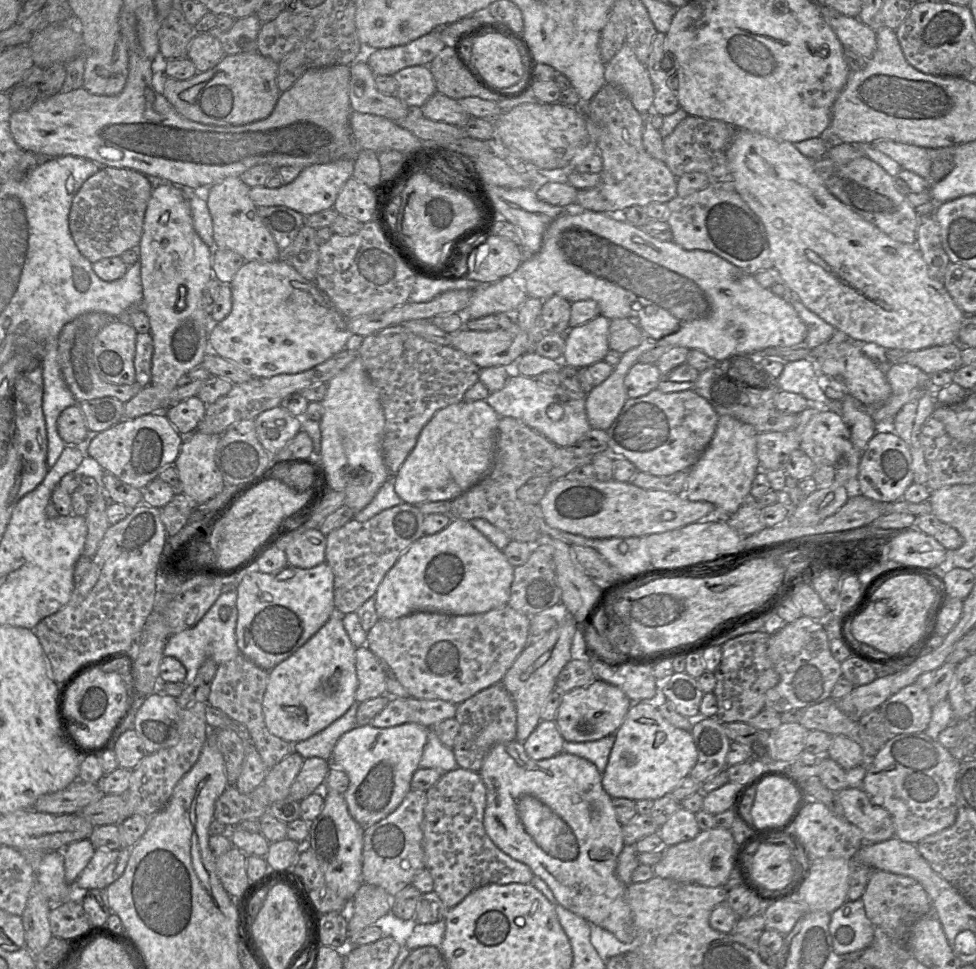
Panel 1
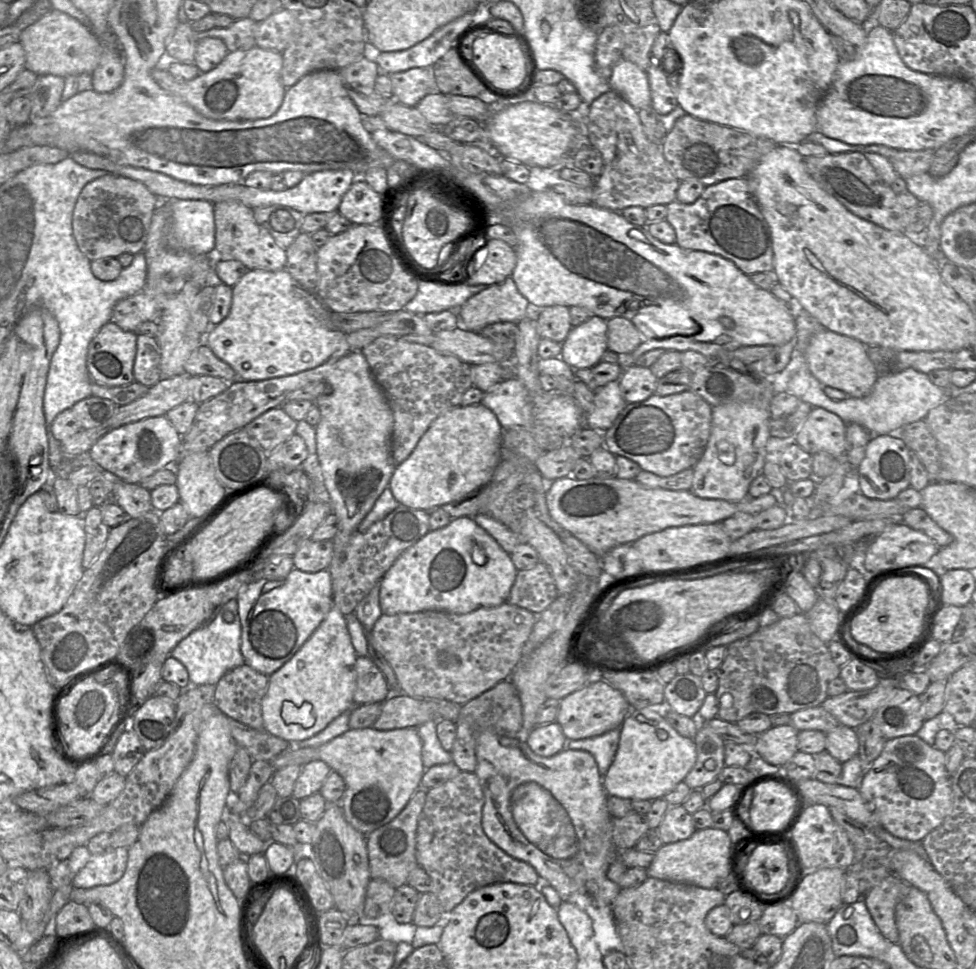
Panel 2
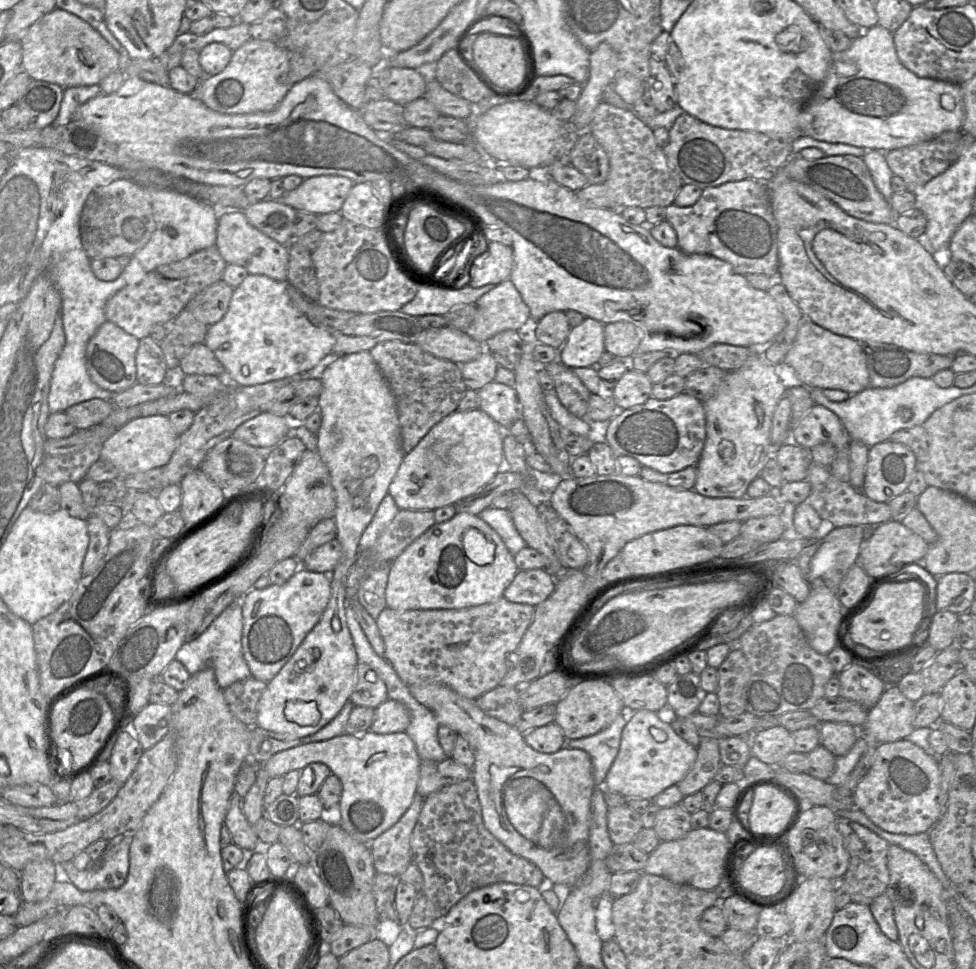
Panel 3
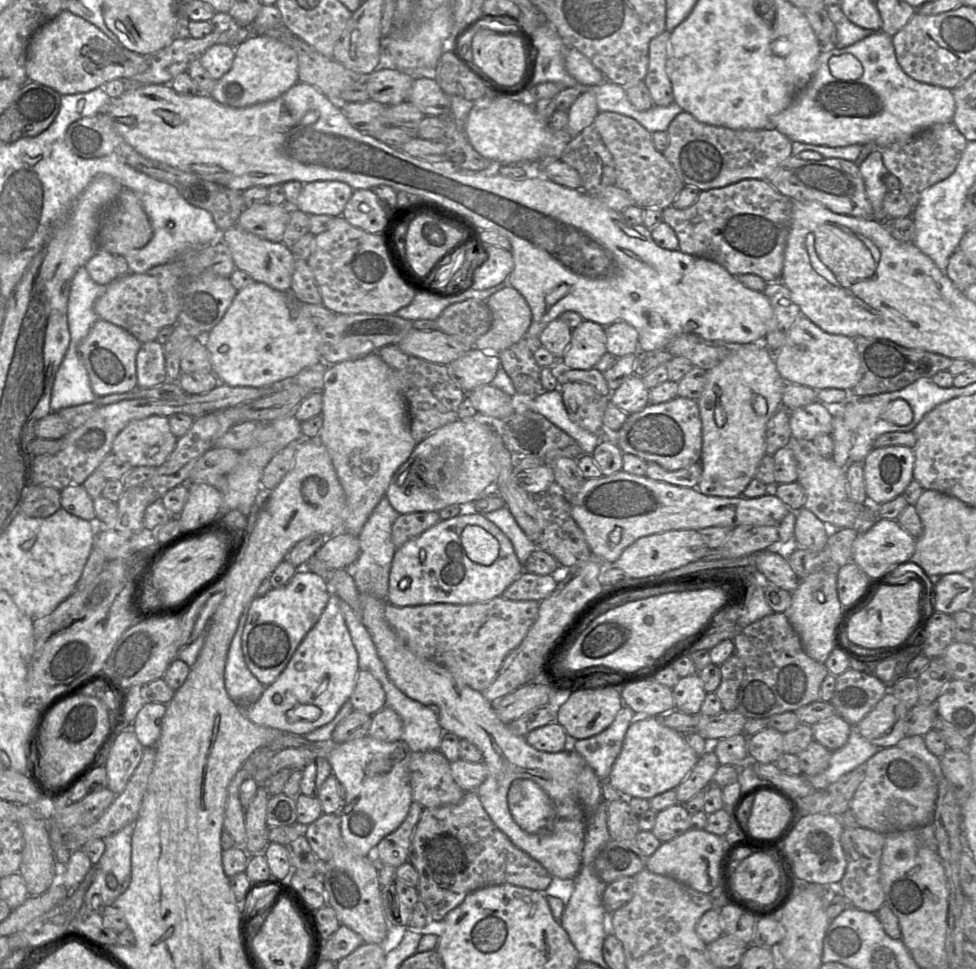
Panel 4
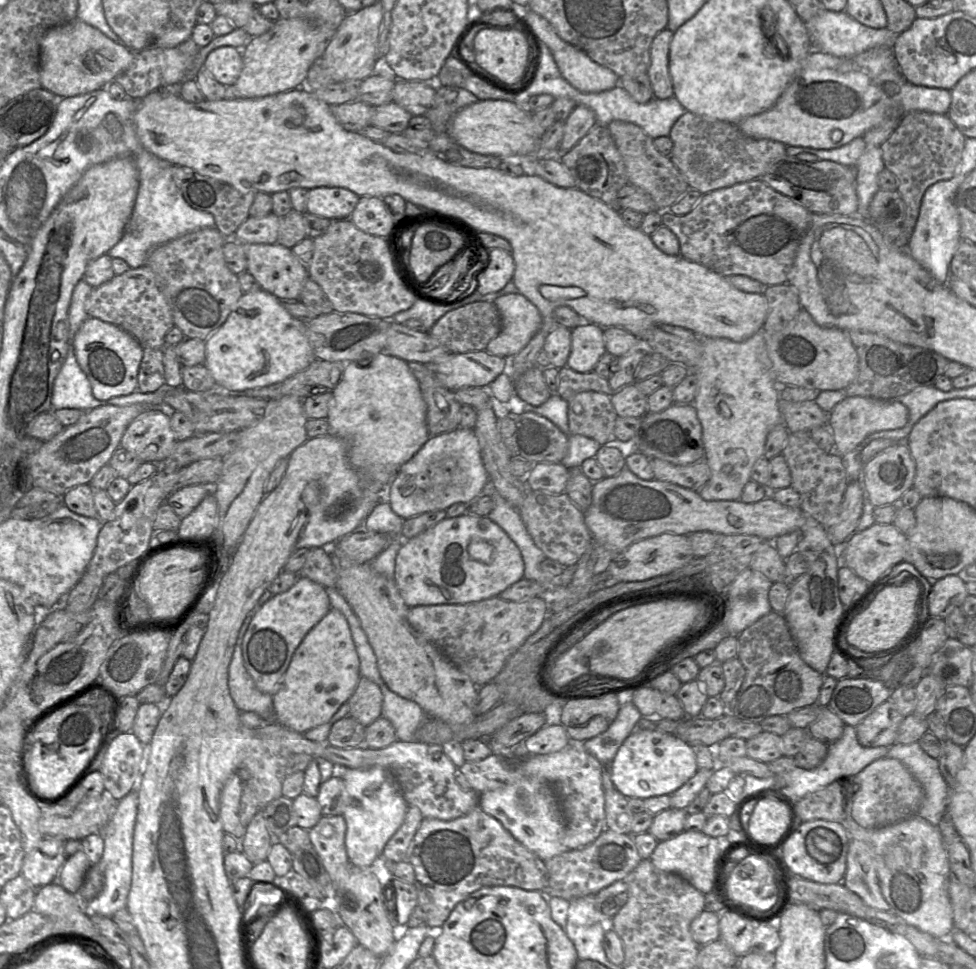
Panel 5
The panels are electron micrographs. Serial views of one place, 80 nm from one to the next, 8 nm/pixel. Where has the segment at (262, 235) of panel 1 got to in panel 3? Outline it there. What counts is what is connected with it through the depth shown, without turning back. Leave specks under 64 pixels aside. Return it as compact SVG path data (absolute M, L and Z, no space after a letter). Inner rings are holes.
M242 210L222 211L219 214L215 246L227 264L240 265L249 274L265 275L275 281L287 280L288 246L279 244L249 224Z

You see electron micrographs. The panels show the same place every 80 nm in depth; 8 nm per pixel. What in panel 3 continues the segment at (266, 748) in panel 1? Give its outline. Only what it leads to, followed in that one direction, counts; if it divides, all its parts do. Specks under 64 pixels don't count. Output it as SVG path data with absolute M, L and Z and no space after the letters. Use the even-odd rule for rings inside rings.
M250 676L236 681L222 690L230 711L247 726L257 726L256 705L266 684Z

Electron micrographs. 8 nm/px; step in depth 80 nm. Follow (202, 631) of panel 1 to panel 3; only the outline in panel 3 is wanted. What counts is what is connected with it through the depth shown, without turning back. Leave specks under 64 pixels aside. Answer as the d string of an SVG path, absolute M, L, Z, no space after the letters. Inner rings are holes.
M242 598L229 604L199 635L182 644L175 654L190 675L212 666L218 686L224 689L232 683L251 676L242 654Z

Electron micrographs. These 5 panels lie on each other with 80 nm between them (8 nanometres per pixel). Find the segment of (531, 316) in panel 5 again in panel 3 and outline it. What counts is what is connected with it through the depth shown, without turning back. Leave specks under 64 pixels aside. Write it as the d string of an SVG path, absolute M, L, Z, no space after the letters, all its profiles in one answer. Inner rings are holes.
M509 278L482 295L475 305L477 313L466 333L482 344L499 332L527 330L531 324L530 309Z

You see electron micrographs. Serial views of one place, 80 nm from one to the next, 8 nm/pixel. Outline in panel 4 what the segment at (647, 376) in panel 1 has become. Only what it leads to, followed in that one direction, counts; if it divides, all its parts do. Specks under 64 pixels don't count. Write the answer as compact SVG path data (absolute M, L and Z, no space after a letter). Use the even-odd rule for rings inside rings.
M633 374L611 392L609 401L627 414L632 414L641 411L649 404L649 390L642 377Z

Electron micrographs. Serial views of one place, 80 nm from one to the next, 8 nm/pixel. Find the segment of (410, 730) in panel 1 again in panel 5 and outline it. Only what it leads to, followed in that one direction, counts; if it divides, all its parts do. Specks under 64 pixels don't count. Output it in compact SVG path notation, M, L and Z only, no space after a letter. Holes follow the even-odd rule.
M338 768L336 774L342 778L347 791L347 806L342 815L347 825L345 847L349 861L360 868L376 868L377 858L403 824L409 805L395 778L384 768Z

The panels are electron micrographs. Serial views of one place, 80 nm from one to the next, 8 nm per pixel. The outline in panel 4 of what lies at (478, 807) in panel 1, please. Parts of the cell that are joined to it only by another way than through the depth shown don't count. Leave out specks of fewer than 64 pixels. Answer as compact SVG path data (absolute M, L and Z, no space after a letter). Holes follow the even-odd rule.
M466 792L463 799L453 805L424 808L411 839L408 861L414 866L419 881L416 886L419 900L424 903L431 921L442 922L445 916L472 892L499 885L513 885L538 892L546 892L553 877L538 861L516 847L492 822L484 810L477 792Z

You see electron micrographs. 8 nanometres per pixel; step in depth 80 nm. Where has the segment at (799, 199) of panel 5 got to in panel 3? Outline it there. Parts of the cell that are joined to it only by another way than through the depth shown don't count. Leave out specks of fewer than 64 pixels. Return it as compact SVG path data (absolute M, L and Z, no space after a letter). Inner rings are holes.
M854 155L824 156L808 160L800 156L792 156L781 167L791 179L801 182L813 190L823 194L838 205L844 212L858 219L879 224L894 224L896 214L875 186L869 169L861 157Z

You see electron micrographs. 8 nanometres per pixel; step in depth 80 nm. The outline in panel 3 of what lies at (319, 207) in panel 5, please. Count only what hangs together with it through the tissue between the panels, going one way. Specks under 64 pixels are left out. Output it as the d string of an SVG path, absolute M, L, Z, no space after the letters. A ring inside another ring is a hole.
M315 176L274 201L315 215L339 212L353 186L354 182L343 176Z

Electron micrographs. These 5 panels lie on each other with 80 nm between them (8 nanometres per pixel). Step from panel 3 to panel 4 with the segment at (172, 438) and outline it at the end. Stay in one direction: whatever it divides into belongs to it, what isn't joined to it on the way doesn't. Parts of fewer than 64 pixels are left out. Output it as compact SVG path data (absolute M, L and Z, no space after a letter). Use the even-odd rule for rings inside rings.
M150 416L131 421L115 437L111 453L133 468L160 467L169 458L177 443L169 417Z

